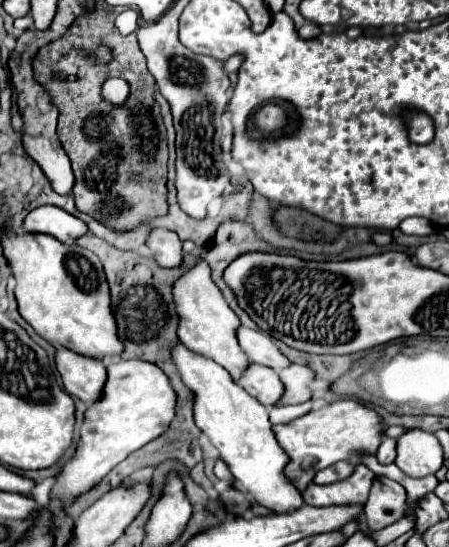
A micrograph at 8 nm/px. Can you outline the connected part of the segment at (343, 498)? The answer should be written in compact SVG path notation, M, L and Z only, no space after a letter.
M358 464L354 474L346 480L334 482L334 484L308 484L308 488L302 492L304 502L310 506L342 506L342 504L366 504L368 492L372 486L374 472L368 470L368 466Z

